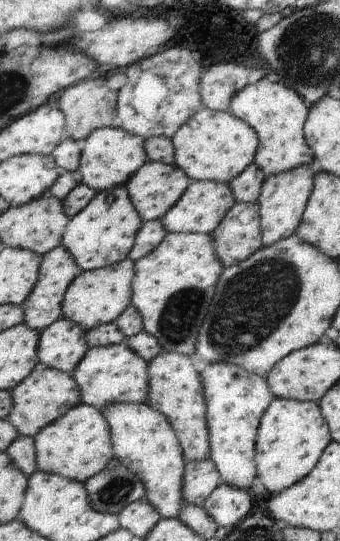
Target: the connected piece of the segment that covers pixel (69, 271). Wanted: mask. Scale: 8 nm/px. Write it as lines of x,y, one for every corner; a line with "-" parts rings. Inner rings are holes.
64,245
55,247
43,256
41,265
40,279
30,297
24,305
21,305
25,311
26,323
40,332
50,327
60,318
65,317
63,303
65,302
66,292
74,279
82,275
83,269
74,261
73,255

